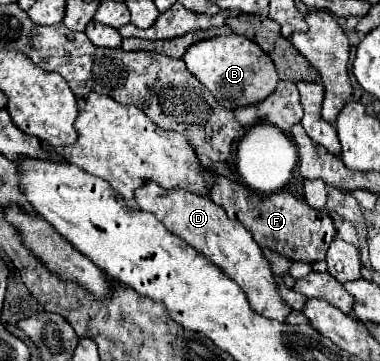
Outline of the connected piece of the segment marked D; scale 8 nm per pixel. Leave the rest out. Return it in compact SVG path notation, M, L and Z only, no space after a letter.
M143 182L143 186L135 190L135 202L141 210L155 214L155 218L159 218L159 222L163 222L169 232L185 240L199 254L217 264L233 282L237 282L253 310L279 322L283 322L291 312L291 308L277 294L269 262L261 254L261 248L255 244L251 232L239 220L227 218L225 210L211 198L187 190L163 190L157 182Z

